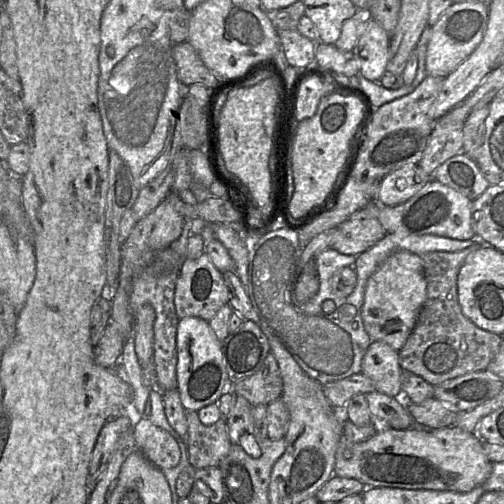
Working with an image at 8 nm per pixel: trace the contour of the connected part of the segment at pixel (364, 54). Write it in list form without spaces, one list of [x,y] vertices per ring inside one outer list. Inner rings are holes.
[[[364,19],[364,30],[352,53],[359,64],[359,75],[372,82],[379,82],[386,71],[390,36],[373,19]]]

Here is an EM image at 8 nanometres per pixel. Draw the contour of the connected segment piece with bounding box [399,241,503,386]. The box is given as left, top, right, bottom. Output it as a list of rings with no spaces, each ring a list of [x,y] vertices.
[[[474,242],[470,247],[456,252],[433,251],[419,255],[423,263],[426,281],[426,299],[418,314],[414,329],[399,351],[399,364],[403,370],[412,372],[432,386],[470,372],[484,371],[499,350],[503,336],[476,326],[462,313],[457,295],[457,276],[466,258],[483,245]]]

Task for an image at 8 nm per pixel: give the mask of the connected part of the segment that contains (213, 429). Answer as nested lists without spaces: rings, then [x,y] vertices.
[[[186,411],[186,419],[186,445],[190,465],[196,470],[219,467],[232,445],[226,422],[219,419],[206,426],[201,423],[196,411]]]

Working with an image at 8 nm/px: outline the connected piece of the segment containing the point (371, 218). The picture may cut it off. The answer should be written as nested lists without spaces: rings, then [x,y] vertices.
[[[370,205],[353,213],[347,220],[333,230],[331,248],[345,254],[358,256],[386,234],[377,218],[378,207]]]

